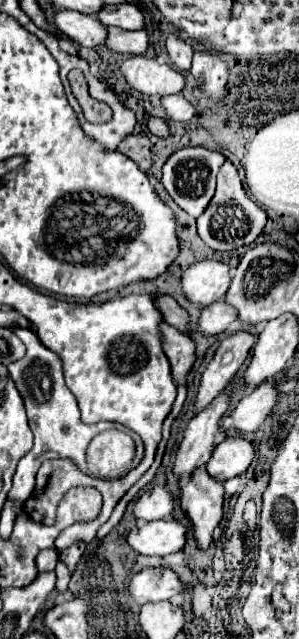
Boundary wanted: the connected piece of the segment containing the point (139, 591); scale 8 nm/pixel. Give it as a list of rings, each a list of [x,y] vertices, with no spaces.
[[[144,568],[132,576],[128,590],[138,602],[162,602],[182,592],[182,584],[170,568]]]

